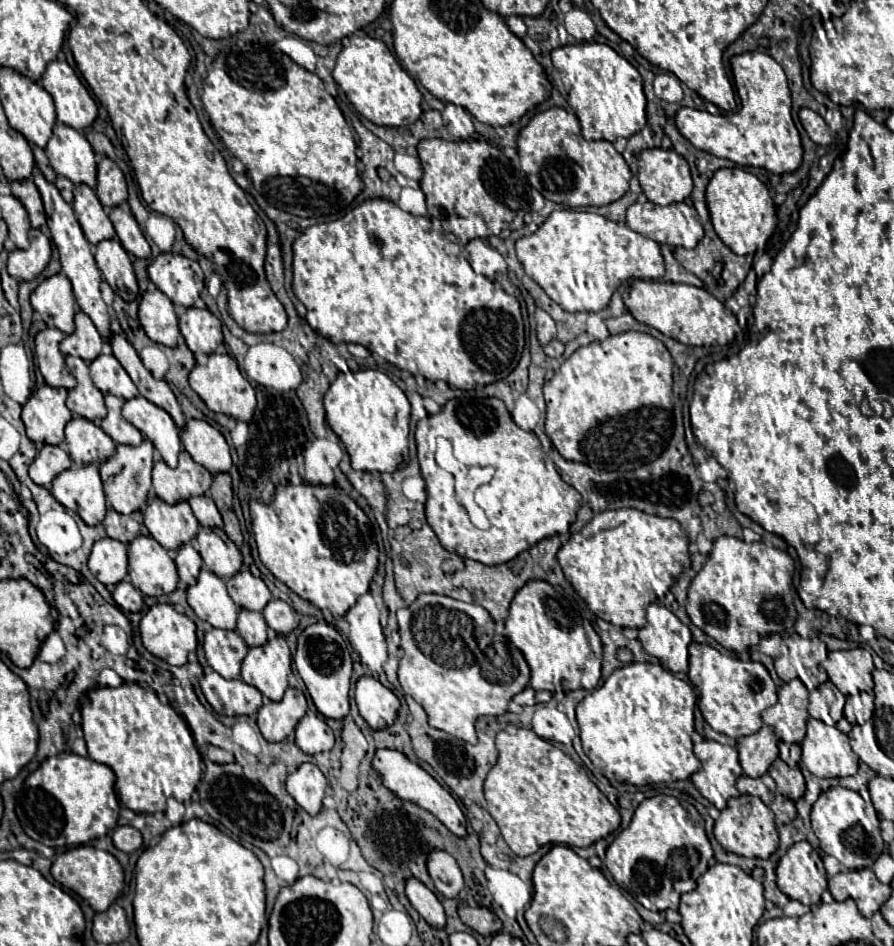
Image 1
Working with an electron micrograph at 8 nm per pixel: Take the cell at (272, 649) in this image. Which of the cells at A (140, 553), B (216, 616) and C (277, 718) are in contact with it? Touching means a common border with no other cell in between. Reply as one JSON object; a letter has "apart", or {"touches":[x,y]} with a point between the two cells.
{"A":"apart","B":"apart","C":{"touches":[276,700]}}

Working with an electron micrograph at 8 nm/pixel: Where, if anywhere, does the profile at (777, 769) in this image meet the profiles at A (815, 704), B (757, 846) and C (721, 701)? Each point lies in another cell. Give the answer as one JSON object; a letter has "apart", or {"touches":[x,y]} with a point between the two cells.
{"A":"apart","B":"apart","C":"apart"}

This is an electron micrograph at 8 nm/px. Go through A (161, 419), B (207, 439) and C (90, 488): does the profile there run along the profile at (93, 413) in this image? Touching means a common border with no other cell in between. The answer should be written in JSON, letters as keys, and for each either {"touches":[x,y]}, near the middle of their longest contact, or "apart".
{"A":"apart","B":"apart","C":"apart"}

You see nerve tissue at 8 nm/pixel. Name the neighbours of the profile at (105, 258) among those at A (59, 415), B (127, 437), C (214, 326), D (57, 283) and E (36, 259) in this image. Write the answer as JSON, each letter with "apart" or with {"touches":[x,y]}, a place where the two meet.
{"A":"apart","B":"apart","C":"apart","D":"apart","E":"apart"}

